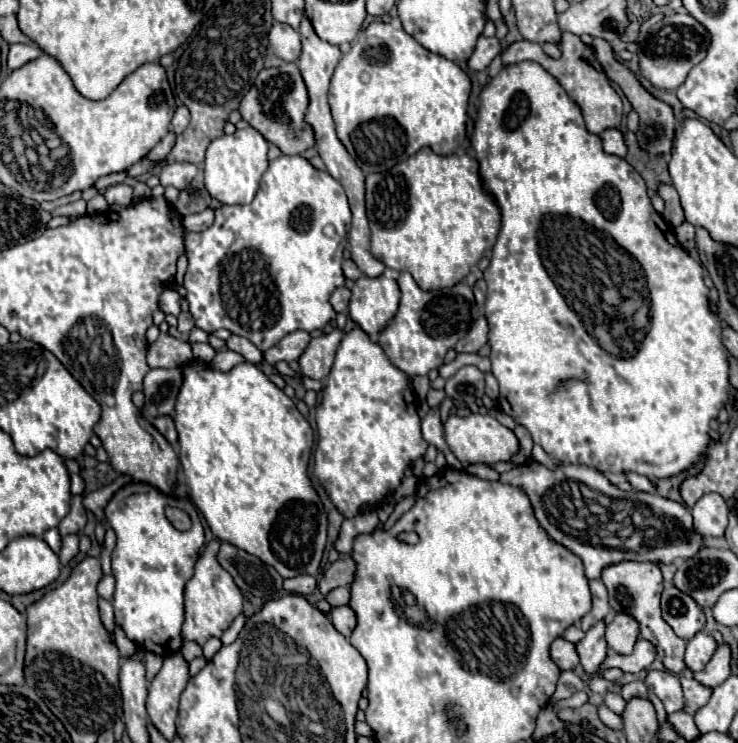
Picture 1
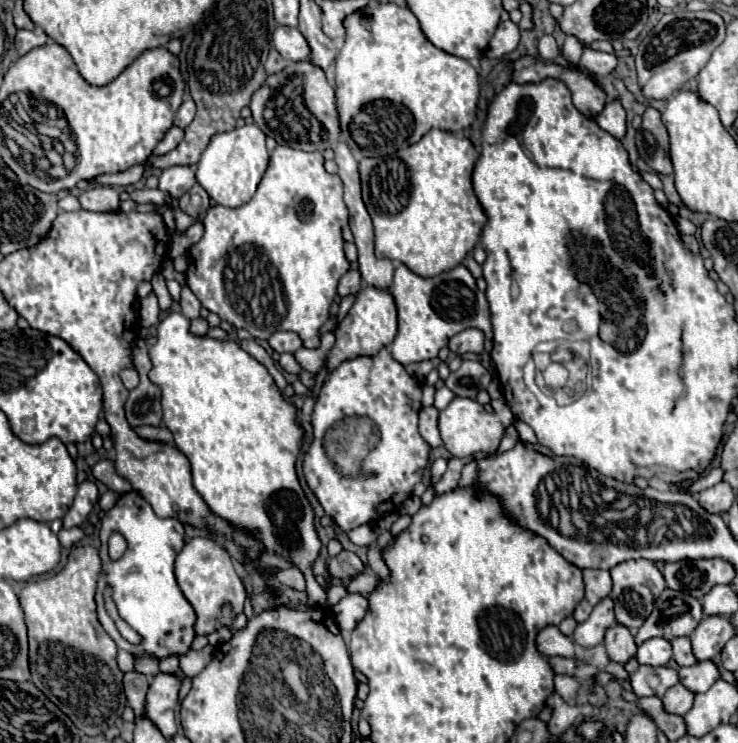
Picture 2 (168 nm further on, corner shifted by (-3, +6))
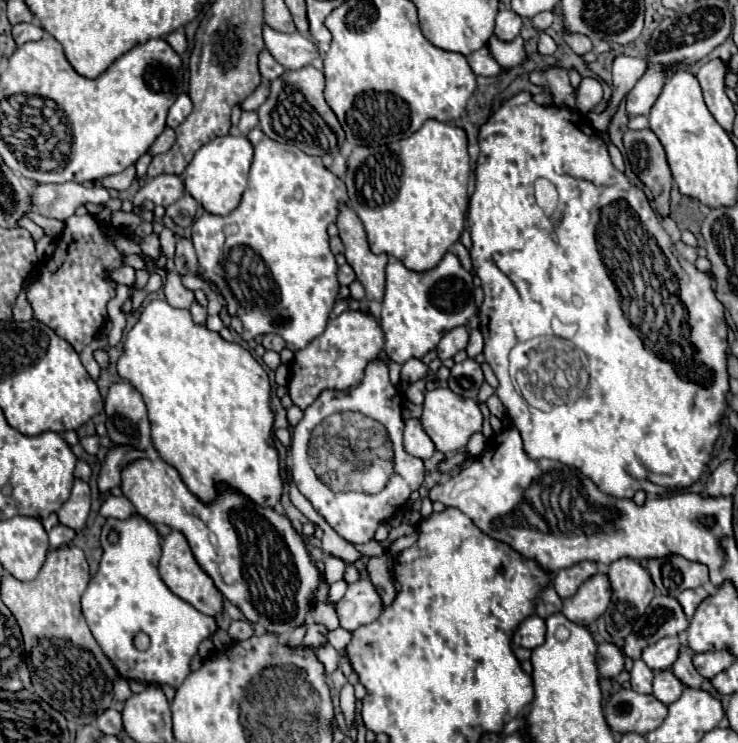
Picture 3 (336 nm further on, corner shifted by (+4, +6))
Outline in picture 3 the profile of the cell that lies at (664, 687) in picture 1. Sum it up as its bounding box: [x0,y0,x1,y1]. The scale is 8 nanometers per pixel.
[631,660,651,694]

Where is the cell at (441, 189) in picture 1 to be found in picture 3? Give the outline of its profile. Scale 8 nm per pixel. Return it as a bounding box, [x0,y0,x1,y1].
[345,120,469,272]

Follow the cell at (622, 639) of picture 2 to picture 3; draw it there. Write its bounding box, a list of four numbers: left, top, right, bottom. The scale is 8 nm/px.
[597,644,623,678]

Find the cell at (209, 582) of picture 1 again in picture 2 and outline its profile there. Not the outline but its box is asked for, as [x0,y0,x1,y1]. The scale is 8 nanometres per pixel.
[176,538,246,634]

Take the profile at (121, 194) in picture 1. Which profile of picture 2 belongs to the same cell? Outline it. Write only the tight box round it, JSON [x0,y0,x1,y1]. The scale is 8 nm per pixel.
[80,186,120,212]

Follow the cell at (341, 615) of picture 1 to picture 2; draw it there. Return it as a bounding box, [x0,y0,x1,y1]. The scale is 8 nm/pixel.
[334,594,368,630]

